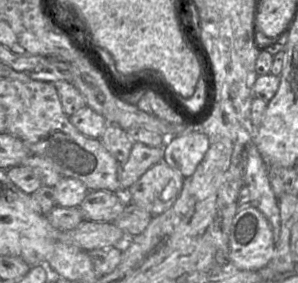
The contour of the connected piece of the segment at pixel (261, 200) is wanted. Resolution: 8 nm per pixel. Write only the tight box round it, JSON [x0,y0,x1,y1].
[244,143,280,246]

